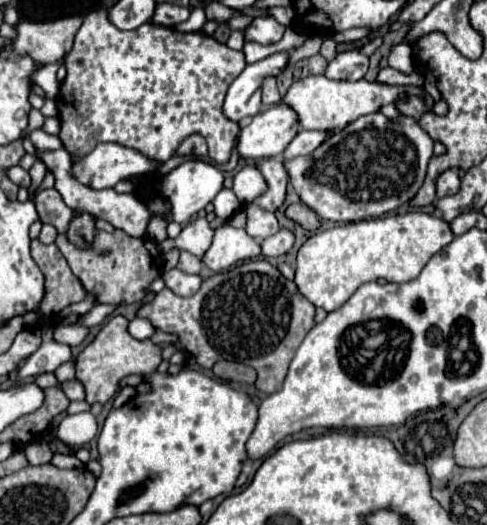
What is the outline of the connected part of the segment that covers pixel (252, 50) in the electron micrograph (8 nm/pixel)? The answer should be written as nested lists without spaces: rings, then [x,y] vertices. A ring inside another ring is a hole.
[[[246,42],[244,44],[244,54],[246,54],[248,64],[264,60],[266,56],[270,56],[274,52],[282,52],[282,50],[288,50],[288,46],[262,46],[262,44],[256,44],[256,42]]]

